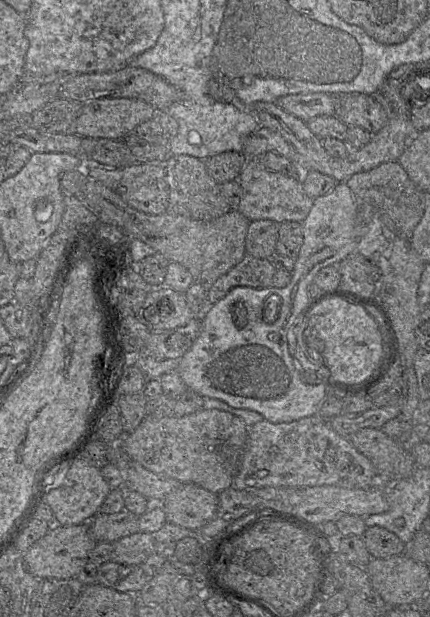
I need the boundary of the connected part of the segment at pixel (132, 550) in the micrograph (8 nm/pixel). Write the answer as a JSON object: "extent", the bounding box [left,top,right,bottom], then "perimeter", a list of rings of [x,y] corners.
{"extent":[110,532,154,565],"perimeter":[[[135,532],[112,543],[110,561],[123,565],[141,565],[154,552],[152,534]]]}

